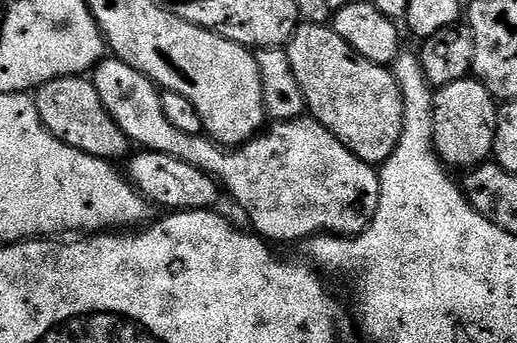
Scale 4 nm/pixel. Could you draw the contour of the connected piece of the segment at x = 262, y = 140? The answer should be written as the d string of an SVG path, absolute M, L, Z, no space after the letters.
M112 55L100 62L90 74L92 86L98 91L98 99L102 99L102 103L106 107L108 114L114 119L114 123L118 123L118 127L127 135L129 142L133 146L139 147L141 150L149 149L150 151L158 151L162 155L174 155L174 159L182 159L186 163L190 163L194 167L198 167L202 171L206 171L211 177L215 177L221 186L240 204L242 212L248 216L248 221L253 225L251 228L263 240L269 243L275 241L300 241L311 239L317 235L343 235L346 237L357 237L363 233L369 225L372 224L374 215L376 214L376 198L380 196L380 175L375 165L367 165L362 159L358 159L358 155L354 155L346 146L336 138L330 131L326 131L326 127L322 127L322 123L318 123L310 115L305 115L294 119L293 121L282 121L273 124L271 127L265 128L263 132L252 138L245 145L239 146L235 151L229 151L227 148L221 147L207 135L182 135L182 131L177 131L170 123L170 119L166 119L166 114L162 112L162 99L160 98L161 90L145 73L139 73L134 67L130 67L127 63L120 60L119 57Z

